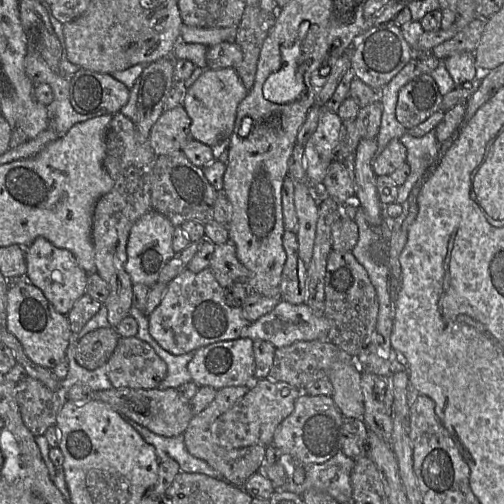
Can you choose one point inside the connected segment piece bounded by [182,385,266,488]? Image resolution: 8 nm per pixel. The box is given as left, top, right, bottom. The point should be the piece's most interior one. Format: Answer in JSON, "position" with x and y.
{"position":[235,465]}

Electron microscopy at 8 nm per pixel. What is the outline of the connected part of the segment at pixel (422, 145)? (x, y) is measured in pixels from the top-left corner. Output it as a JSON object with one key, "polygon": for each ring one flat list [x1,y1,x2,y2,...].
{"polygon":[[435,130,423,136,413,136,407,133,402,135,399,140,406,147,406,163,410,167,407,180,399,186,396,200,397,203,404,204,408,201,415,184,439,157,439,143]]}

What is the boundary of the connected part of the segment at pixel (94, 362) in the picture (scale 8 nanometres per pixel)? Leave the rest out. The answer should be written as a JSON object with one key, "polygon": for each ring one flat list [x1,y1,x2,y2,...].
{"polygon":[[114,327,100,328,86,334,76,345,76,362,87,370,107,364,119,339]]}

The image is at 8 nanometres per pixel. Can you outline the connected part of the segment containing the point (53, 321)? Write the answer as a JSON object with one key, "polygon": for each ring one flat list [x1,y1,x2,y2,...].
{"polygon":[[8,279,6,305,6,326,21,343,25,354,35,364,52,369,66,360,66,352,72,335,69,322,65,315,58,313,49,303,43,292,22,279]]}

